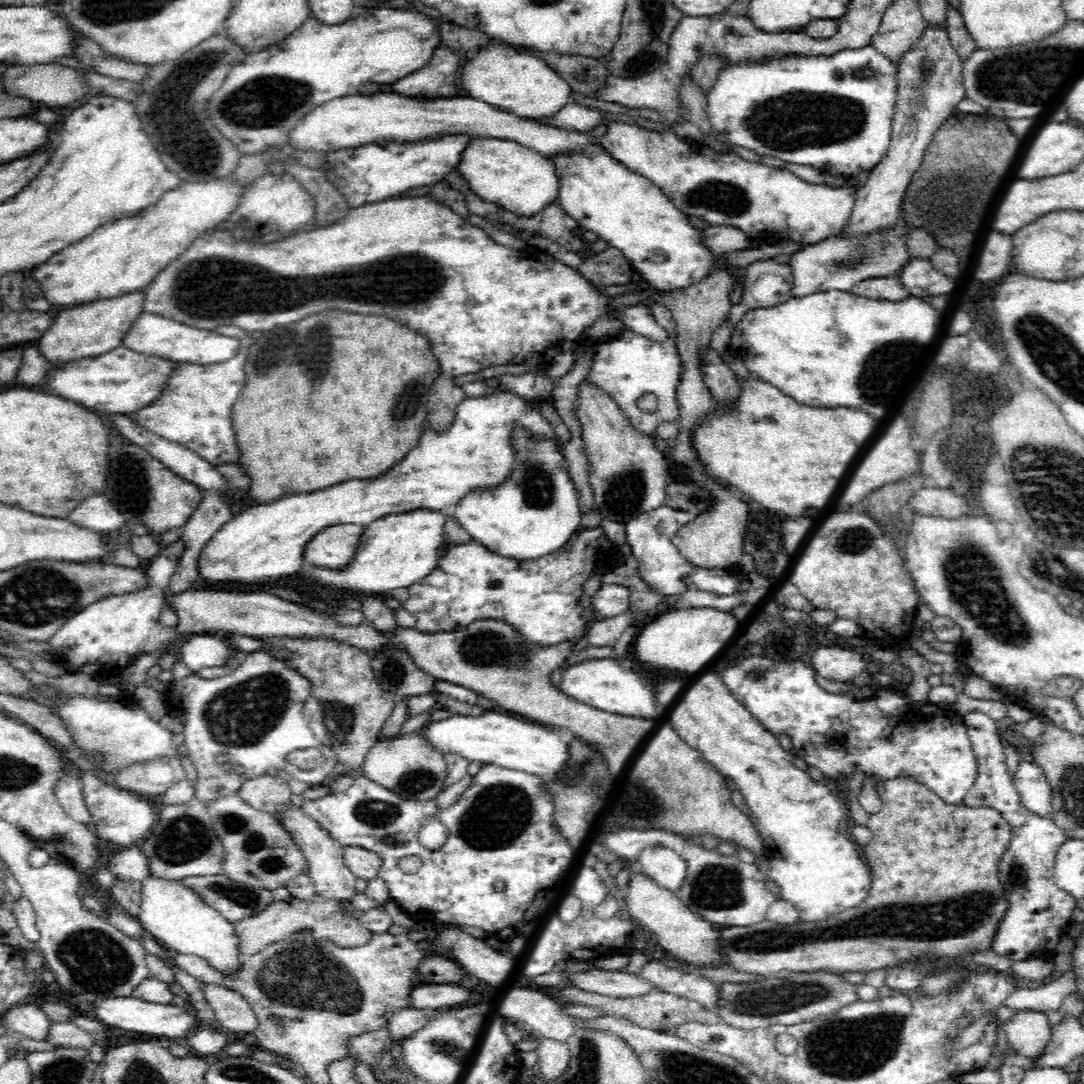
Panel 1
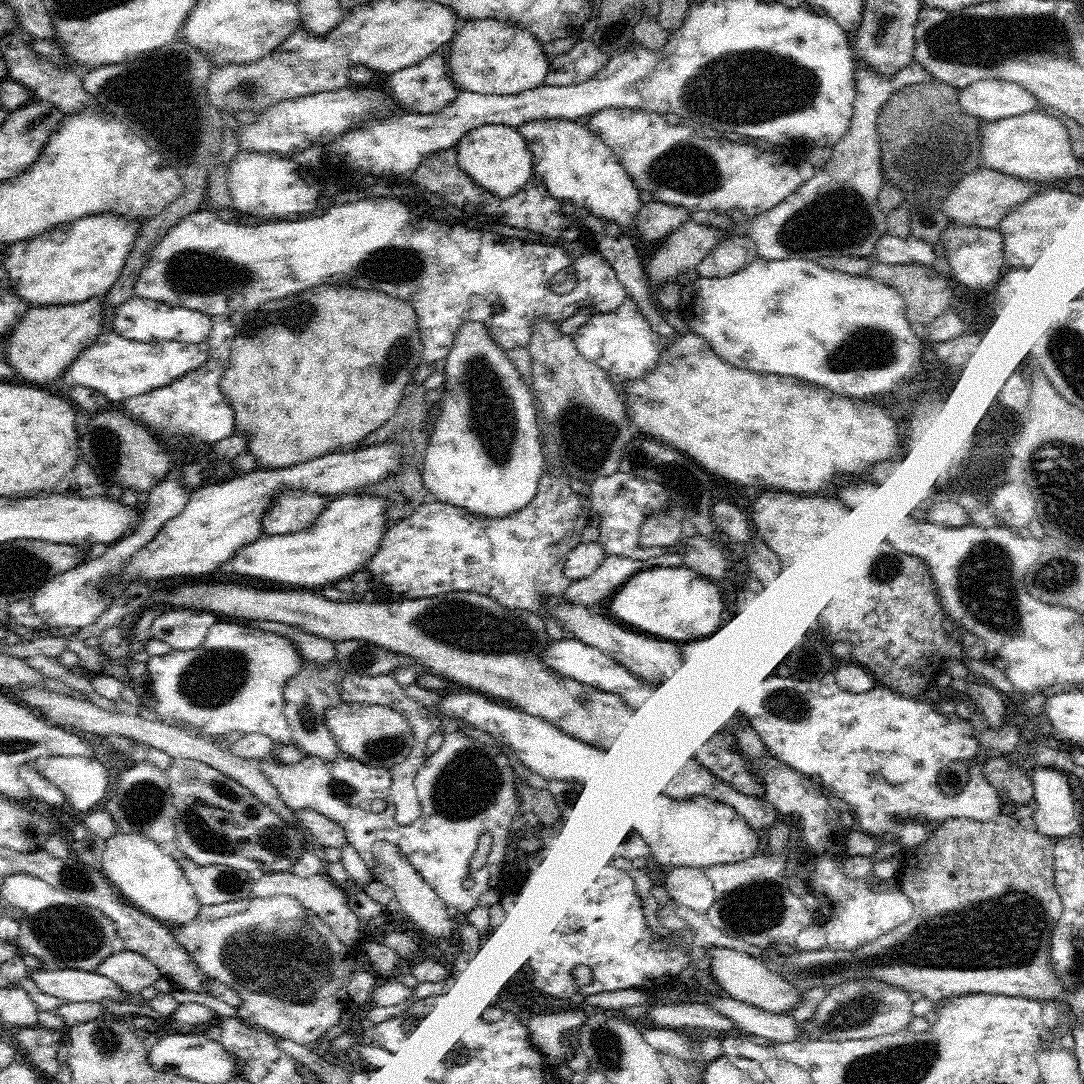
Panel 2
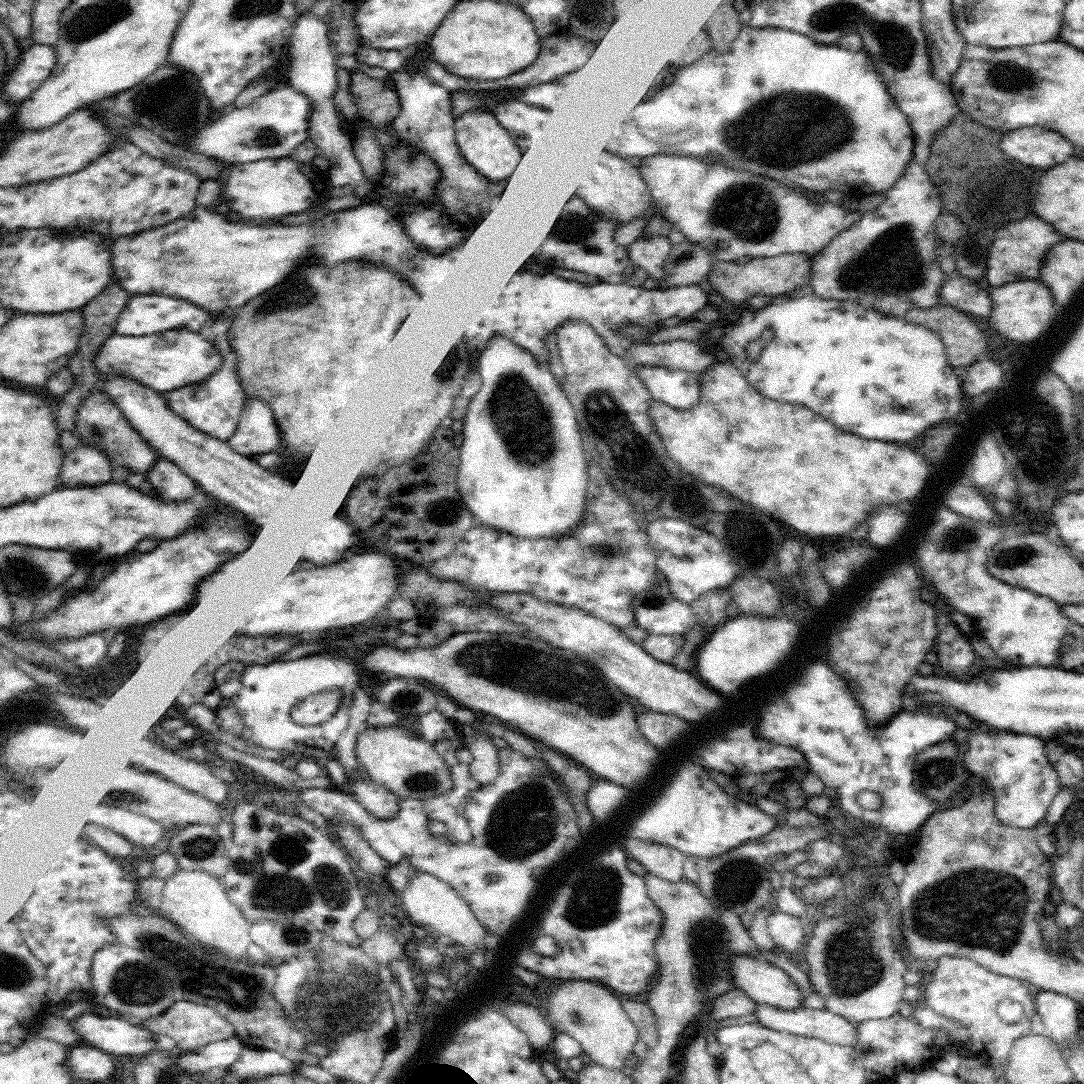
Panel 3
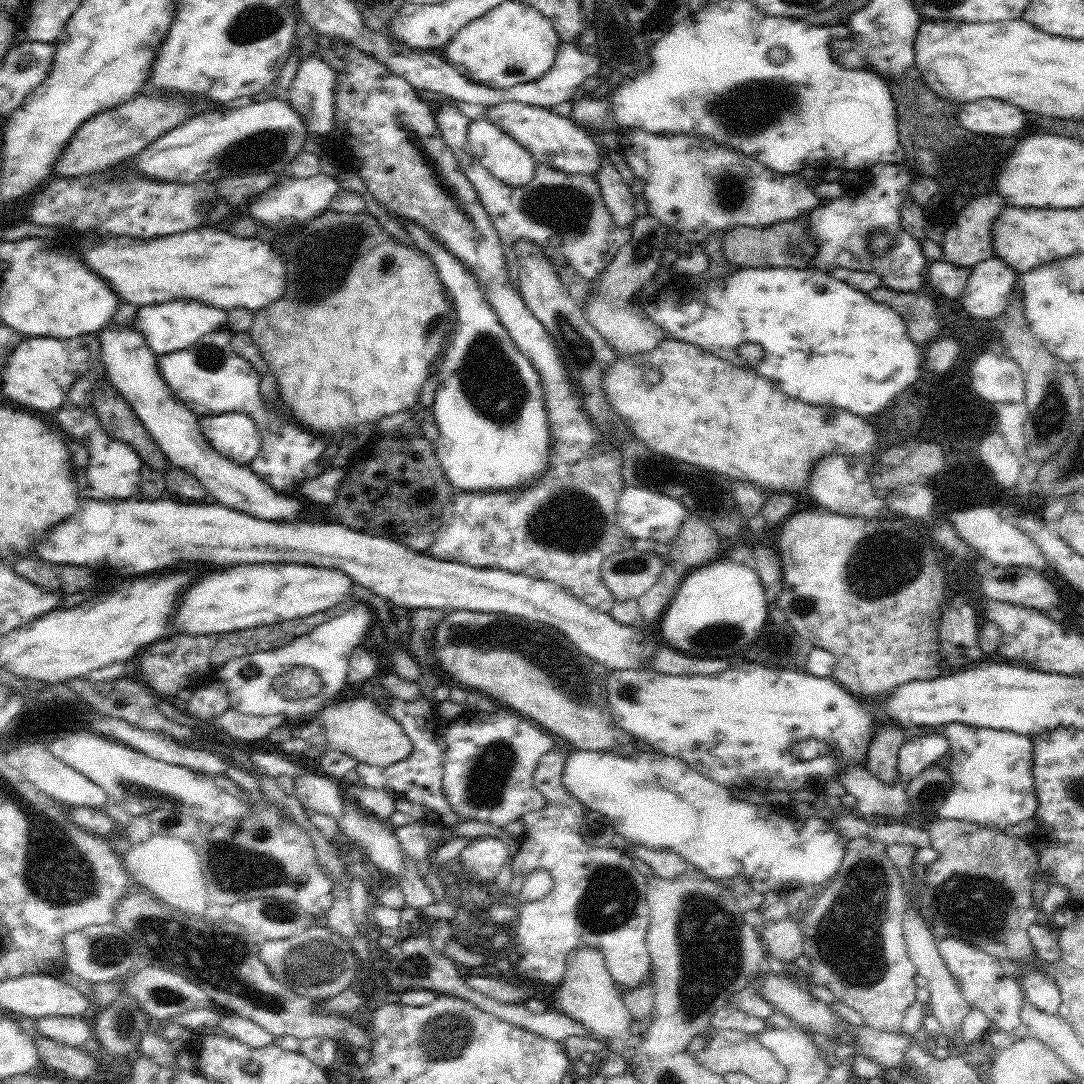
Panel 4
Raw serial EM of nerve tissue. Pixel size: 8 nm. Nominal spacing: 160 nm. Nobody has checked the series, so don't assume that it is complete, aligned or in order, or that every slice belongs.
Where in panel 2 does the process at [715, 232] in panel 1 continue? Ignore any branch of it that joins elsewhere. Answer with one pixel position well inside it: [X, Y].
[656, 219]

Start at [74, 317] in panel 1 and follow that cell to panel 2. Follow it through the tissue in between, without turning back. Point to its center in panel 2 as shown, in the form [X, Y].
[47, 339]

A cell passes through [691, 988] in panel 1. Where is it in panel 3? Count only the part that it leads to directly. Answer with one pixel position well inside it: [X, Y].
[807, 1022]

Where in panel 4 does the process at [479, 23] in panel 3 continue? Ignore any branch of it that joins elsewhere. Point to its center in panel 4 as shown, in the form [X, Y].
[514, 44]

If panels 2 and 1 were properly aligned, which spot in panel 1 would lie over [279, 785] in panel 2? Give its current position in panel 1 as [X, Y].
[311, 811]

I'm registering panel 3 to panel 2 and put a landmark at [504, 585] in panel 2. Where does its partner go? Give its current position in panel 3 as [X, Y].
[560, 632]

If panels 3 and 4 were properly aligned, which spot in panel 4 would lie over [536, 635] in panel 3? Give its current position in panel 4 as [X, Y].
[508, 611]

